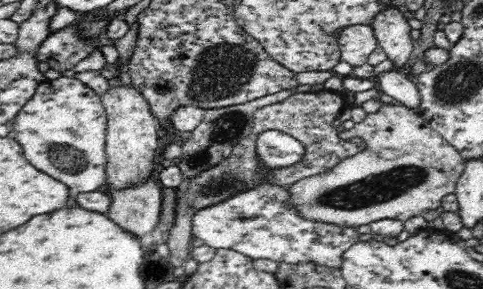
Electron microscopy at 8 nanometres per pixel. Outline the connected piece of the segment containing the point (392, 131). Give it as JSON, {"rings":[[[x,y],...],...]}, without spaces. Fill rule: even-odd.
{"rings":[[[383,104],[375,113],[367,113],[359,123],[340,132],[341,138],[363,138],[367,149],[343,159],[327,172],[307,177],[290,185],[290,204],[307,220],[320,220],[345,227],[359,227],[383,219],[405,220],[422,216],[423,211],[435,210],[442,199],[455,193],[457,178],[466,160],[428,122],[415,111],[399,104]]]}

